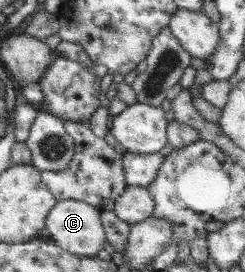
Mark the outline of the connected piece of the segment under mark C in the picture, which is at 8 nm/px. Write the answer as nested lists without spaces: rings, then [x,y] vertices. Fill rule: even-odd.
[[[77,200],[59,201],[50,211],[46,223],[49,238],[63,250],[77,253],[81,256],[96,256],[95,253],[101,252],[108,241],[106,228],[102,222],[102,213],[97,208]]]

